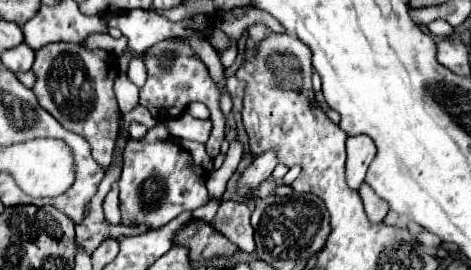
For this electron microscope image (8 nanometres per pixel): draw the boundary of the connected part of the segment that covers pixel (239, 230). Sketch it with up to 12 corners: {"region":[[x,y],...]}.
{"region":[[220,202],[214,228],[240,250],[254,252],[250,208]]}

